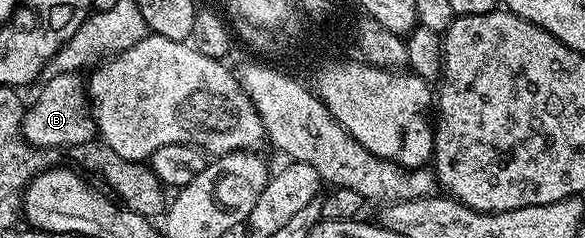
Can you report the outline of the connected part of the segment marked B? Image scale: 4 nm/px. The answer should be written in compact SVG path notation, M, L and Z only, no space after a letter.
M72 71L71 73L59 73L58 75L48 76L44 81L45 84L41 87L41 92L37 95L37 100L34 101L33 104L28 104L25 107L25 115L21 118L21 135L23 136L26 143L29 144L30 147L51 147L54 149L60 149L60 147L74 147L74 149L80 149L85 146L87 143L94 142L95 139L95 119L92 114L89 115L85 112L85 91L87 95L87 87L81 84L82 76L78 74L78 72Z

